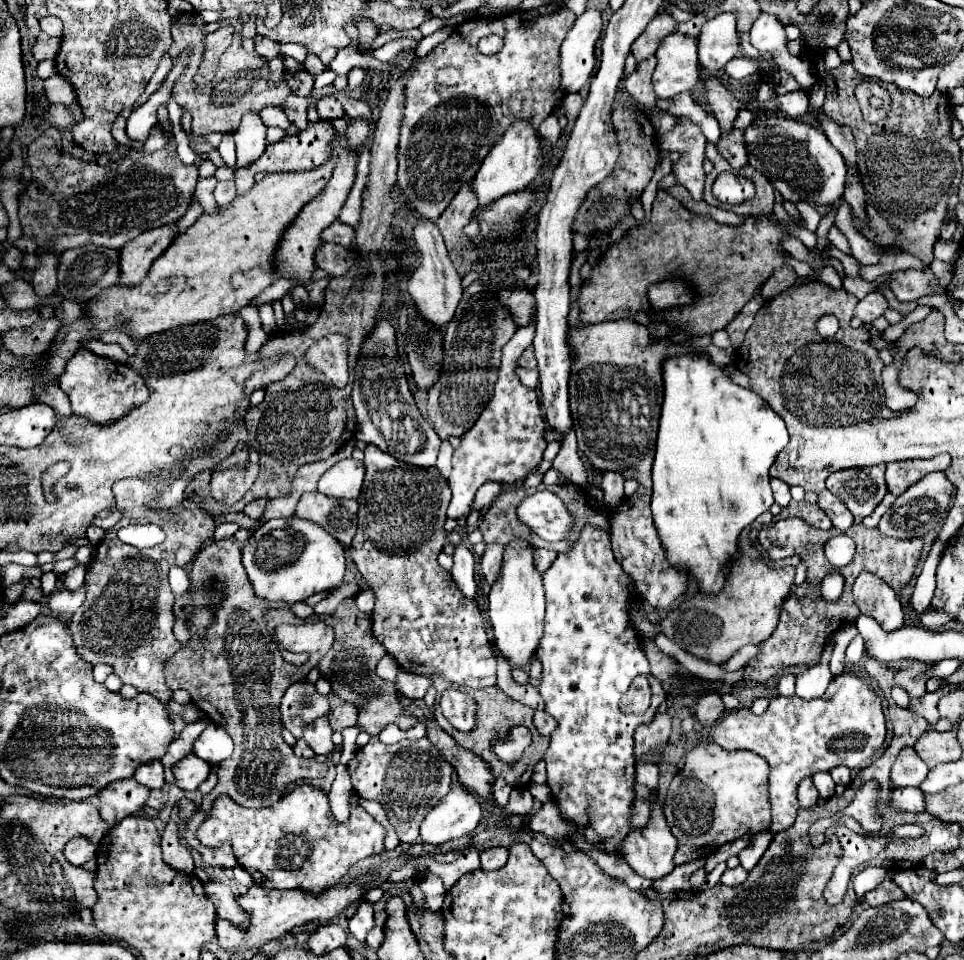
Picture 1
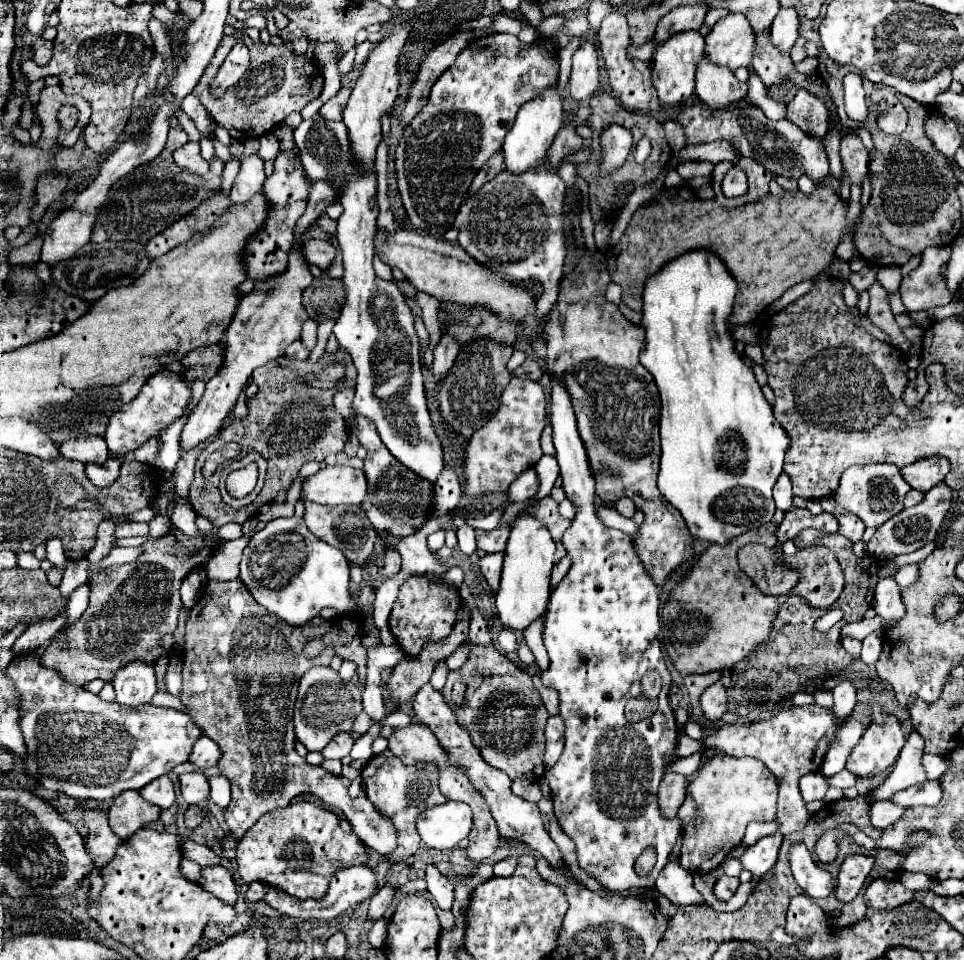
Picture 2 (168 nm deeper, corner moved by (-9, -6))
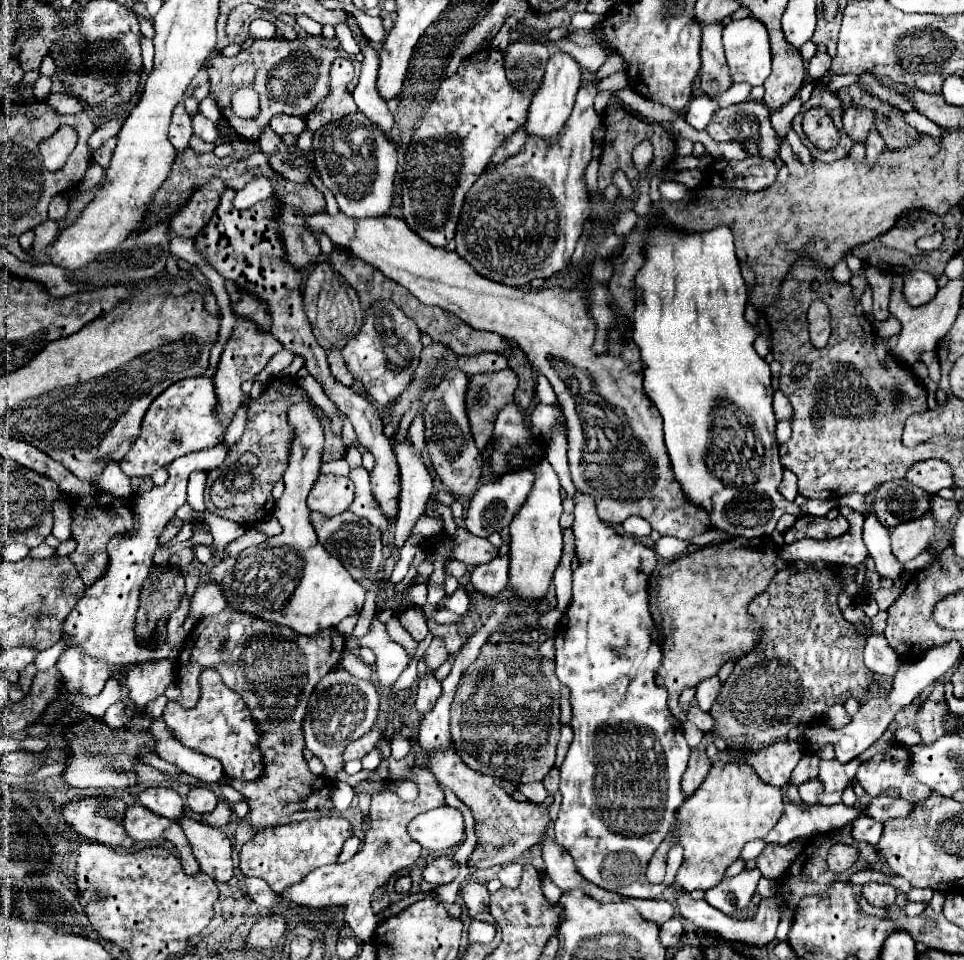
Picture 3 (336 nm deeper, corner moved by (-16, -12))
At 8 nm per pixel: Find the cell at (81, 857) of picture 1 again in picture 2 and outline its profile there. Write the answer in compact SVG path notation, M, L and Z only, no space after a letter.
M87 809L83 815L87 827L87 851L95 859L97 867L109 863L121 845L121 837L115 835L107 823L107 813L103 809Z

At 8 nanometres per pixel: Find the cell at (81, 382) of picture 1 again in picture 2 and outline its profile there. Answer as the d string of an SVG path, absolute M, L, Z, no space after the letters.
M167 369L155 373L153 377L149 377L149 381L145 383L145 387L141 389L141 393L137 395L135 401L119 407L119 411L109 415L109 427L105 433L109 451L113 455L123 455L123 453L139 449L143 443L157 437L169 425L173 425L177 419L181 419L187 413L189 401L191 401L191 387L179 373L173 373Z

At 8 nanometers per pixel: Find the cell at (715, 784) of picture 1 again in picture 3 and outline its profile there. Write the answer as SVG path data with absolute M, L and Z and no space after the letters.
M714 761L706 781L696 789L692 799L688 799L678 813L680 831L670 835L652 855L646 871L648 881L660 883L664 879L664 869L660 869L660 857L666 857L666 851L672 845L680 843L684 847L684 861L676 875L678 885L684 891L710 889L712 885L722 881L724 871L738 859L744 843L764 837L764 833L768 833L768 829L776 825L782 811L784 801L780 787L764 783L746 763Z

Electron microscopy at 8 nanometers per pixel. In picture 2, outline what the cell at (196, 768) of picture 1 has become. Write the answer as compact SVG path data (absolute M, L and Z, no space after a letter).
M185 773L179 777L181 795L189 805L207 801L209 797L209 779L203 773Z

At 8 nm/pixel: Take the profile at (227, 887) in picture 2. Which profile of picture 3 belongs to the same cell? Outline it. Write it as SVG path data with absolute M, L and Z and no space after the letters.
M184 817L180 825L190 841L196 861L200 863L200 871L218 883L228 883L234 875L234 863L232 843L226 833L190 817Z

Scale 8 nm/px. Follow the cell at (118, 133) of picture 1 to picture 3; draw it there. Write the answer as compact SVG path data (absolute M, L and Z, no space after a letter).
M142 39L142 57L144 57L144 71L150 73L154 65L154 45L150 39Z

